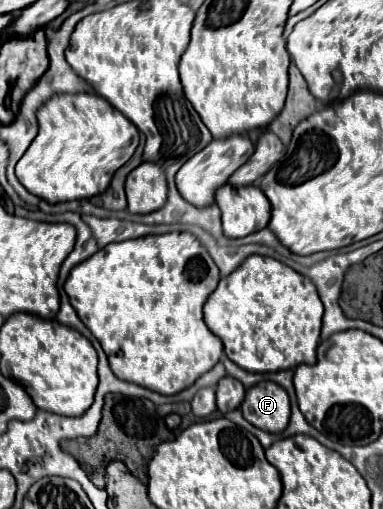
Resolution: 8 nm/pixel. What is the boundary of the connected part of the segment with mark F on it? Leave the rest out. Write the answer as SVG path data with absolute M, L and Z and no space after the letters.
M262 381L248 389L240 407L248 423L268 433L282 433L290 419L288 393L272 381Z

